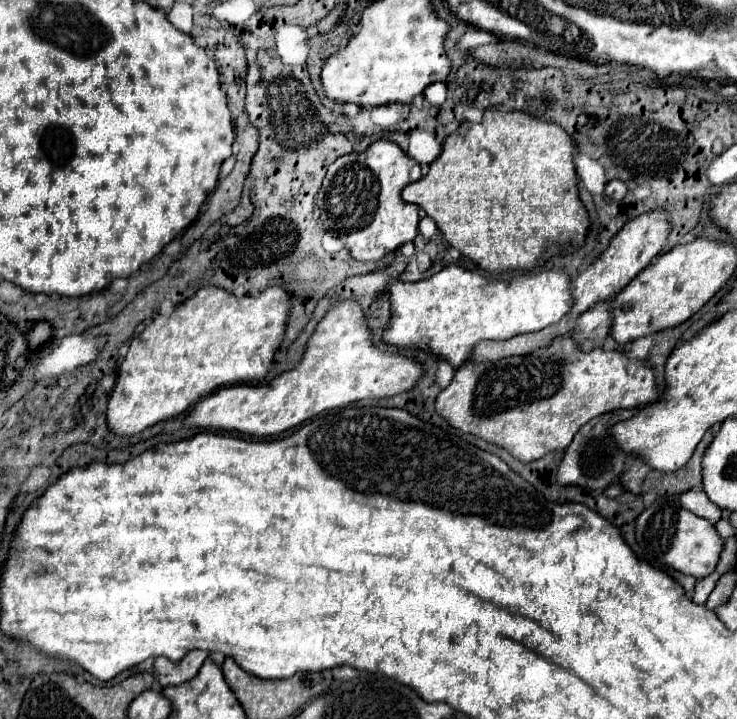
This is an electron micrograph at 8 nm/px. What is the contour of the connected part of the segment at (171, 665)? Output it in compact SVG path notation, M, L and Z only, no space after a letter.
M193 650L189 652L181 662L173 662L169 658L157 658L155 660L155 672L159 676L161 686L169 686L169 684L183 684L189 682L197 676L199 668L203 666L205 658L209 654L205 650Z

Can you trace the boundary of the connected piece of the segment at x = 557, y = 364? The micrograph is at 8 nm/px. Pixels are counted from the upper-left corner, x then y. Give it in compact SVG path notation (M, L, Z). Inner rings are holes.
M567 336L557 338L551 346L525 356L511 356L497 362L465 362L459 370L455 370L451 384L439 392L435 410L453 428L501 446L521 462L533 462L553 450L565 450L577 430L591 418L621 408L635 408L657 398L659 394L655 388L655 376L647 362L631 362L623 352L615 350L605 352L597 348L591 352L581 352L577 344Z

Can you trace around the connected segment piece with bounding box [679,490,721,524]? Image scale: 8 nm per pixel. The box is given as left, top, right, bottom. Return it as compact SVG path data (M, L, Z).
M689 490L685 494L681 494L681 506L687 508L689 512L693 512L699 518L709 520L711 524L715 524L721 518L721 510L707 498L707 494L703 490Z

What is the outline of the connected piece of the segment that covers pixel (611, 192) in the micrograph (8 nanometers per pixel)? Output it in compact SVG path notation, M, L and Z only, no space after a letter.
M611 180L605 188L605 194L615 198L615 200L623 200L625 194L627 194L627 186L621 182L621 180Z

